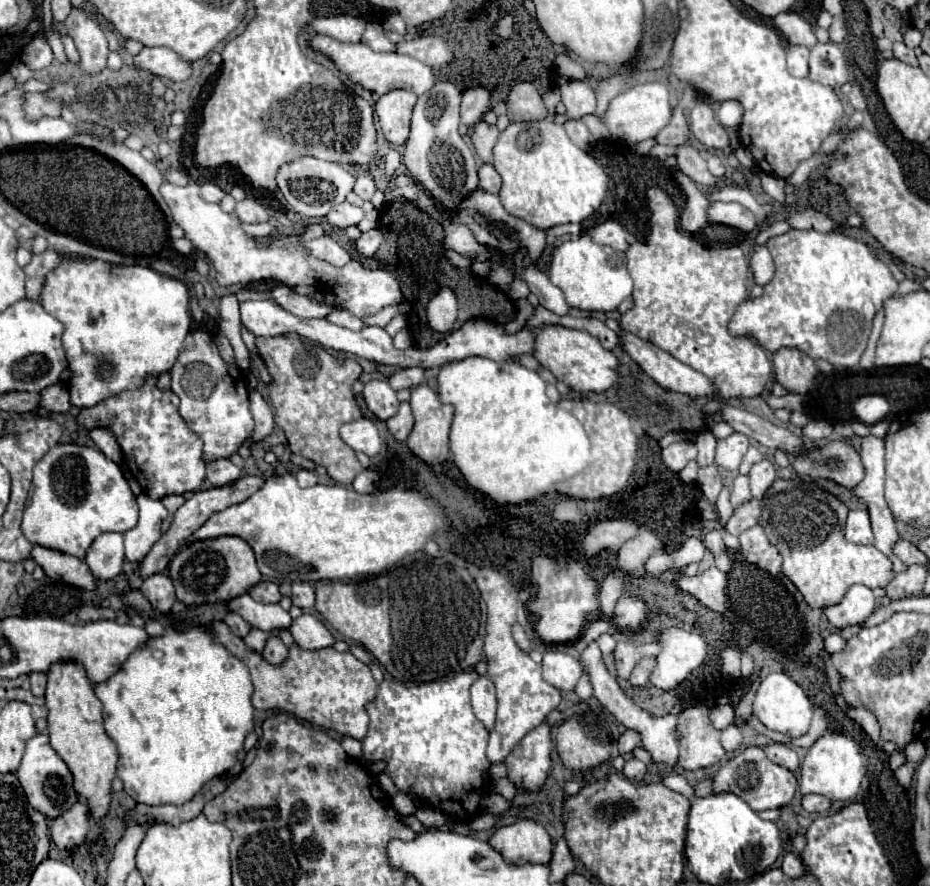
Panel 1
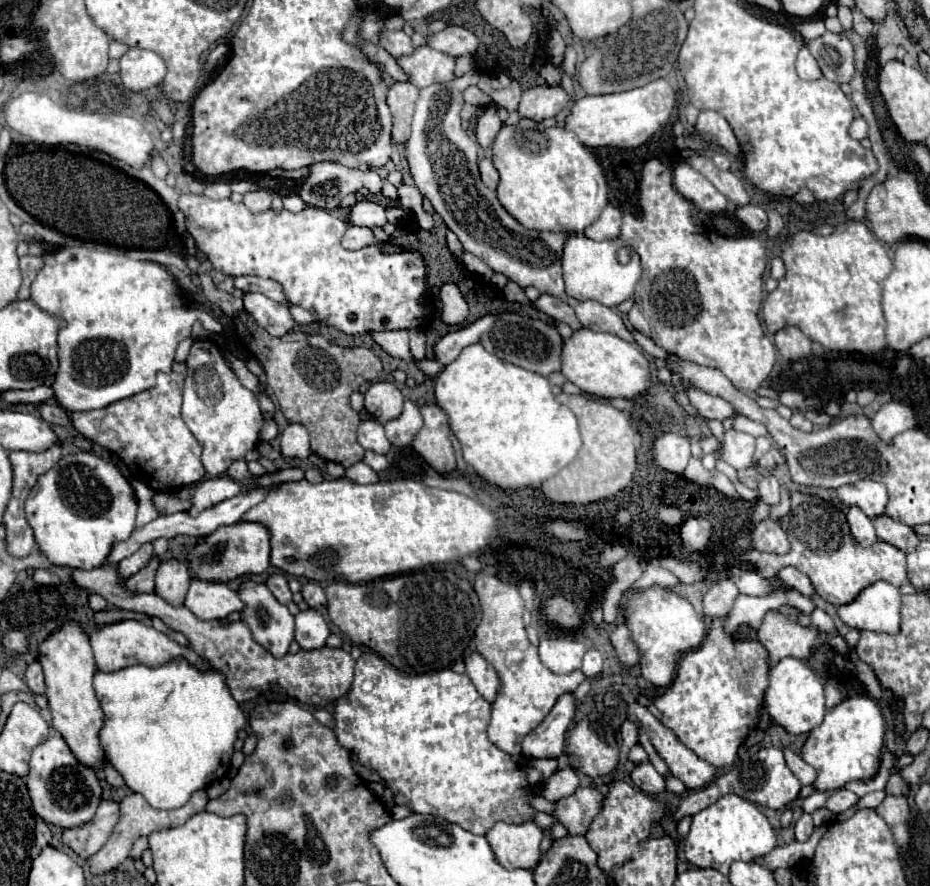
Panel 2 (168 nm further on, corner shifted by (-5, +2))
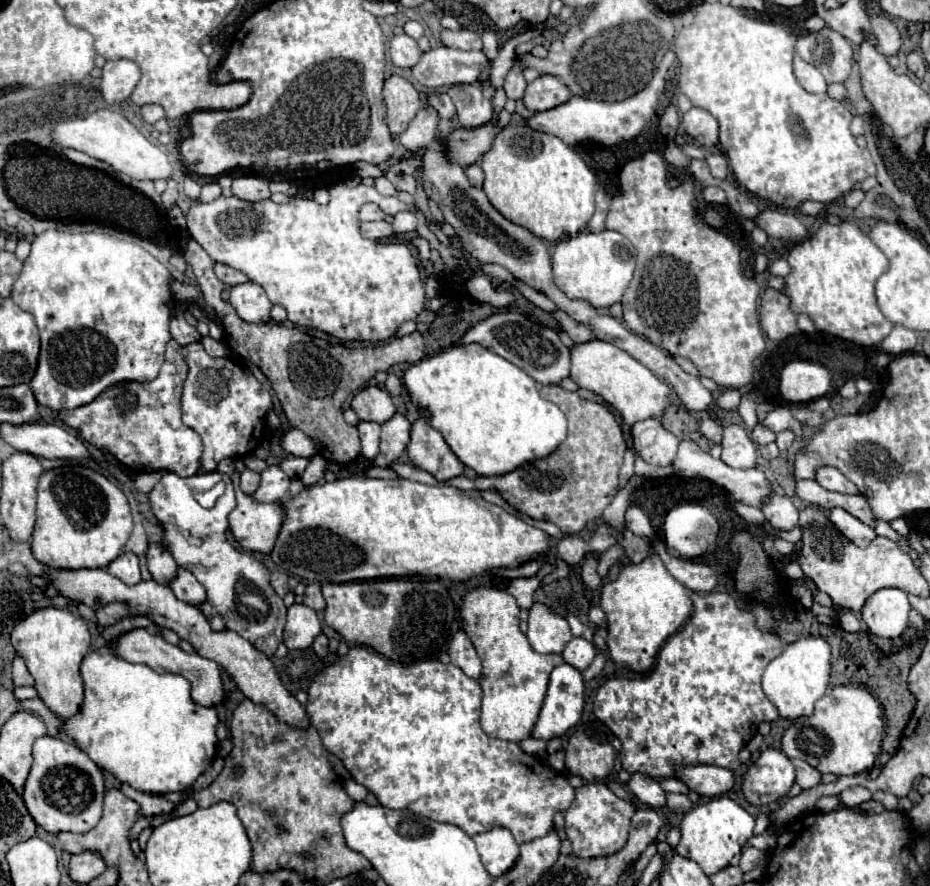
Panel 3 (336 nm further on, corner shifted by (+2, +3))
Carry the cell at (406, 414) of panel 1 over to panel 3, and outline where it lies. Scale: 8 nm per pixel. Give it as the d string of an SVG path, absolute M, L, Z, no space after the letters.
M394 414L388 422L382 424L382 434L380 434L380 452L372 460L374 466L388 468L392 462L400 458L404 452L406 444L410 440L410 422L402 414Z

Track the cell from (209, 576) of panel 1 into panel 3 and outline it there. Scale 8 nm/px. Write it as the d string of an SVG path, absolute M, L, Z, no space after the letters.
M243 459L235 461L235 472L231 480L234 486L238 506L230 514L230 530L242 548L252 552L268 554L274 548L282 522L286 518L286 508L282 502L264 504L240 492L240 474L246 469Z

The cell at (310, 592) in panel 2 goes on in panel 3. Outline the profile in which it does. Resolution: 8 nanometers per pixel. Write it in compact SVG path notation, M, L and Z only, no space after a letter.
M318 582L308 584L306 594L304 594L304 604L306 604L306 606L310 606L310 608L314 608L316 612L324 610L326 602L324 602L324 596L322 596L322 592L320 592L320 584L318 584Z

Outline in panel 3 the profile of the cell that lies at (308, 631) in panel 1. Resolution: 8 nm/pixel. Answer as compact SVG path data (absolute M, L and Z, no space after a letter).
M292 604L288 608L288 620L284 628L284 644L290 650L304 650L312 646L314 638L320 634L320 620L312 608L306 604Z

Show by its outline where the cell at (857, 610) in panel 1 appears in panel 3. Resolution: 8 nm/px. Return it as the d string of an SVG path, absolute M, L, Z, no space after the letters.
M884 588L868 598L862 608L862 620L874 636L896 640L908 628L910 610L906 592L898 588Z

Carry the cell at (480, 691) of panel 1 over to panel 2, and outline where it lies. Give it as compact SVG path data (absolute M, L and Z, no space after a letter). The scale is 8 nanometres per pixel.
M473 653L471 657L467 657L465 667L467 667L467 675L469 675L471 683L483 695L483 699L487 703L493 703L497 689L499 689L499 677L497 677L495 669L479 653Z

